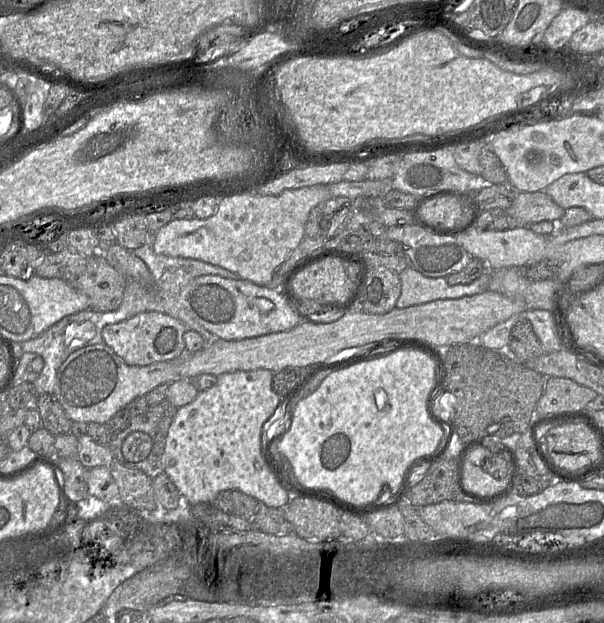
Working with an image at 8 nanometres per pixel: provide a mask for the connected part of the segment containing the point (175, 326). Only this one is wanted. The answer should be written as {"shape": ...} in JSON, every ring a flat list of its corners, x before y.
{"shape":[[144,311,119,323,106,325,102,329,102,338,127,364,145,366,179,356,185,350,183,335,187,329,181,320,166,313]]}

